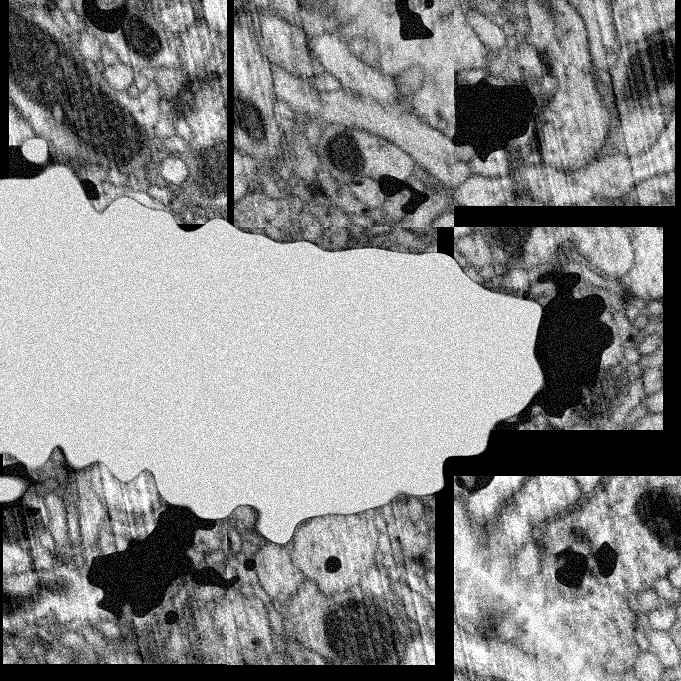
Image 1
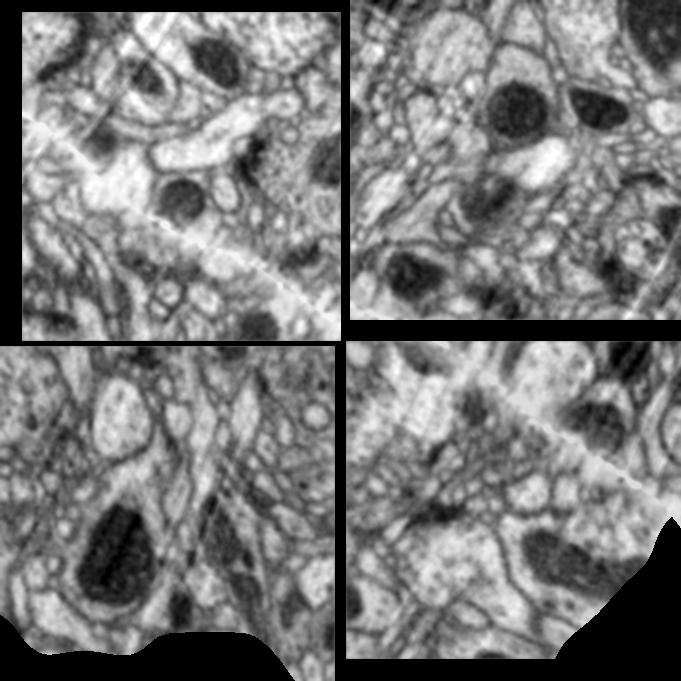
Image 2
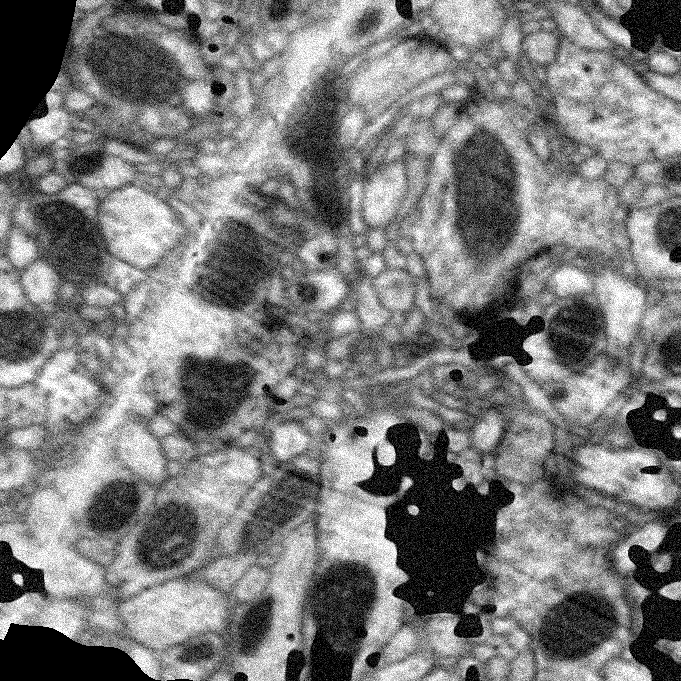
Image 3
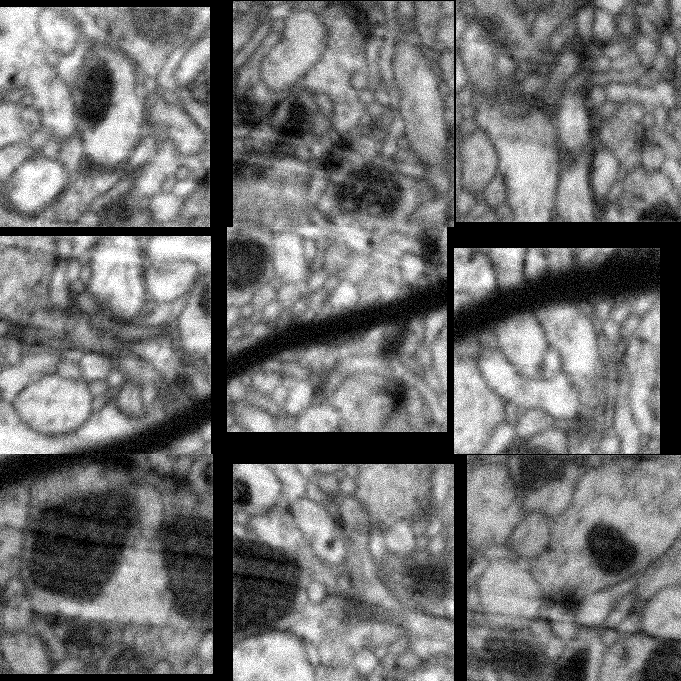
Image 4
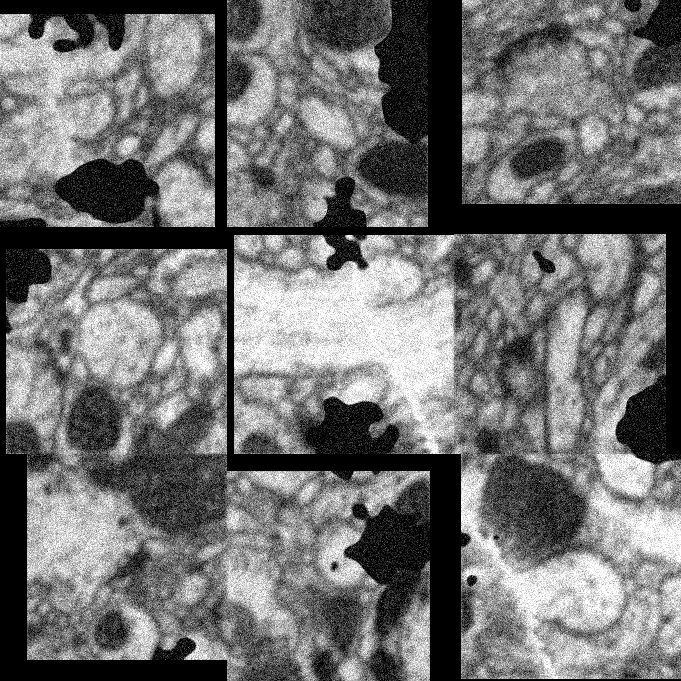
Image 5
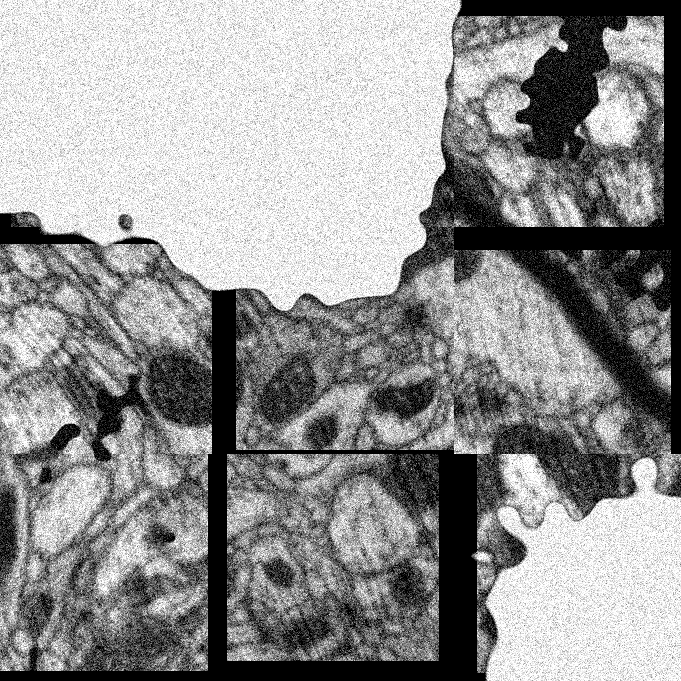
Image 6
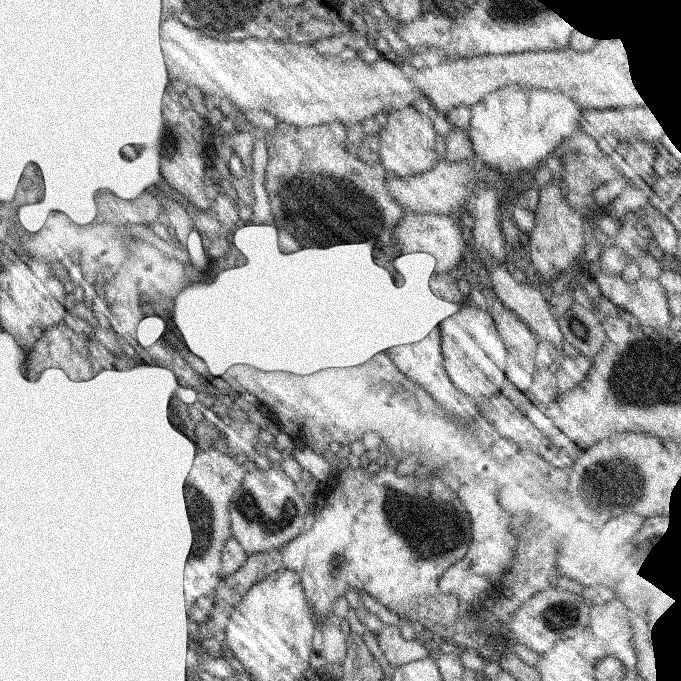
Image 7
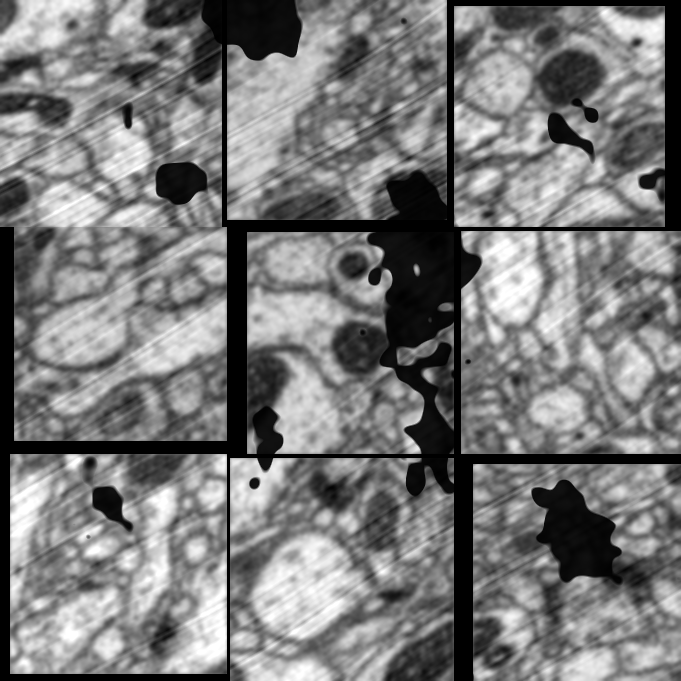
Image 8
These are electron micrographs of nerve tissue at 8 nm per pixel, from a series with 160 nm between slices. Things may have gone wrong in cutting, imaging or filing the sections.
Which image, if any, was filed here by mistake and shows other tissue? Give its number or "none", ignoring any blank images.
none

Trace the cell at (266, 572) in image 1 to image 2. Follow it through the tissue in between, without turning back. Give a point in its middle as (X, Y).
(520, 24)

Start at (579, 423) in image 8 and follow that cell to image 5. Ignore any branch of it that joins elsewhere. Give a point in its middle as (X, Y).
(177, 57)

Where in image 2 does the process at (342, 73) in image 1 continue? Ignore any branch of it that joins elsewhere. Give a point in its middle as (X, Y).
(128, 178)

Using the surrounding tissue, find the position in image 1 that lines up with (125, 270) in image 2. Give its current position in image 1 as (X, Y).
(467, 644)

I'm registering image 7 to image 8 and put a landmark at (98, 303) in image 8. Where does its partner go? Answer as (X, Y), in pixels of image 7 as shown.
(494, 382)

